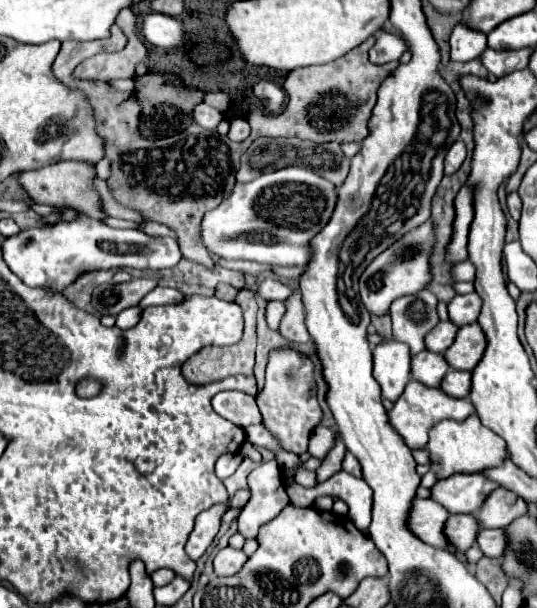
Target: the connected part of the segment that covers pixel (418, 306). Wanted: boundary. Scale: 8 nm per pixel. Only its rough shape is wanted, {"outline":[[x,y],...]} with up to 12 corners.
{"outline":[[428,289],[396,299],[392,335],[424,349],[424,335],[438,325],[438,299]]}

